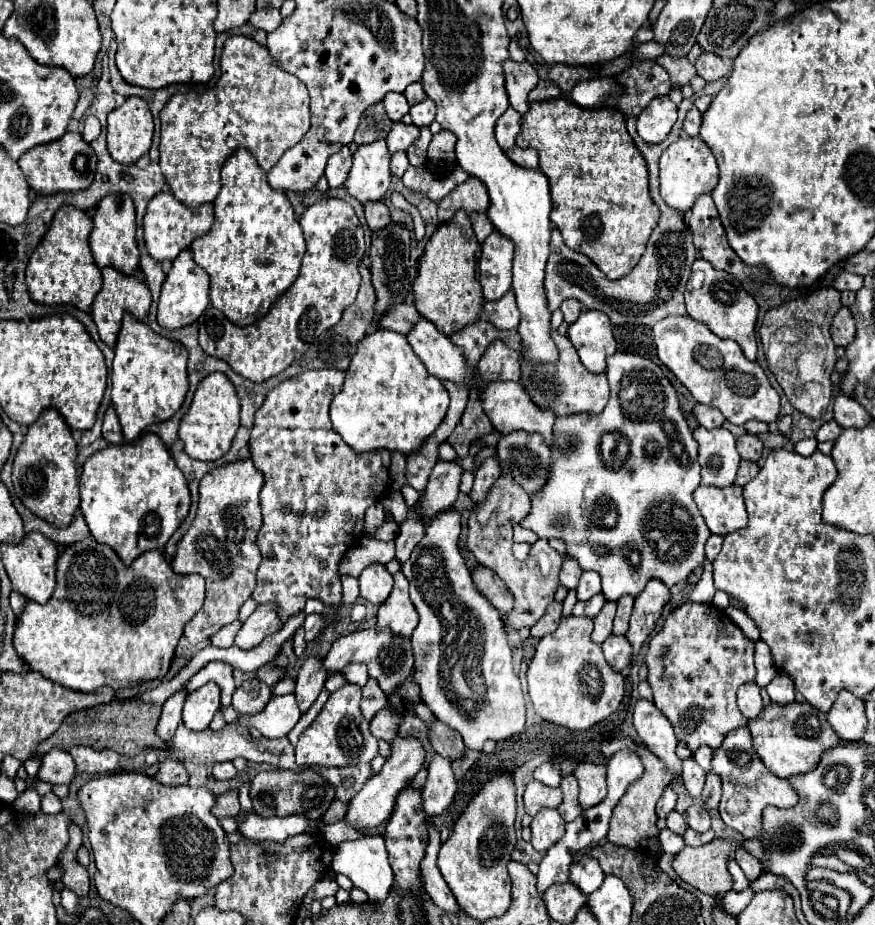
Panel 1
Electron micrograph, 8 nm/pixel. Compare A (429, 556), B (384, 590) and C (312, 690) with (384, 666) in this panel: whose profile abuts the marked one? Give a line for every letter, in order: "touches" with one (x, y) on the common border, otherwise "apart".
A: touches (412, 653)
B: apart
C: touches (323, 667)

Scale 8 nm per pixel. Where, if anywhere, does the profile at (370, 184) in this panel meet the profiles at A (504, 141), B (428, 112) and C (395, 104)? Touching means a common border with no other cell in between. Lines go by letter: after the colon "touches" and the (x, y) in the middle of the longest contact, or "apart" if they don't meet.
A: apart
B: apart
C: apart

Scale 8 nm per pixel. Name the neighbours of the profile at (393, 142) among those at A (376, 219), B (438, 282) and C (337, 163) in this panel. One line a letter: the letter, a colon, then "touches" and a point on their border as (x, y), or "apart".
A: apart
B: apart
C: apart

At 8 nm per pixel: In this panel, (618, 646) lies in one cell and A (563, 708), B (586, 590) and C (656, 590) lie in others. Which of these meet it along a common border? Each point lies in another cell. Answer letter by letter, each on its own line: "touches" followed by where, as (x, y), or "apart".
A: touches (606, 661)
B: apart
C: touches (629, 651)

